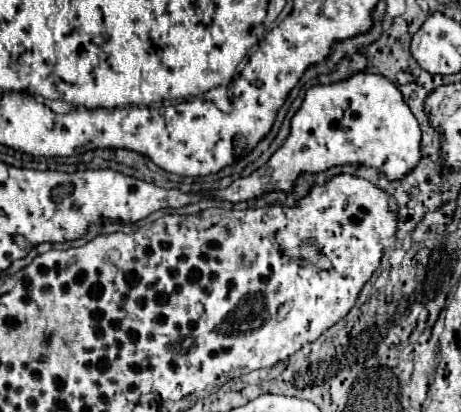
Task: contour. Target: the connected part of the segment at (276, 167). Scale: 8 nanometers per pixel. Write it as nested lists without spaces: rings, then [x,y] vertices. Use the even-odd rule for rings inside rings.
[[[356,73],[342,83],[308,89],[302,107],[292,117],[290,137],[270,161],[250,177],[238,179],[228,189],[210,193],[210,197],[240,203],[260,199],[272,191],[292,193],[294,181],[302,173],[322,173],[338,165],[374,167],[388,181],[402,181],[422,159],[420,141],[420,125],[396,85],[382,75]]]

